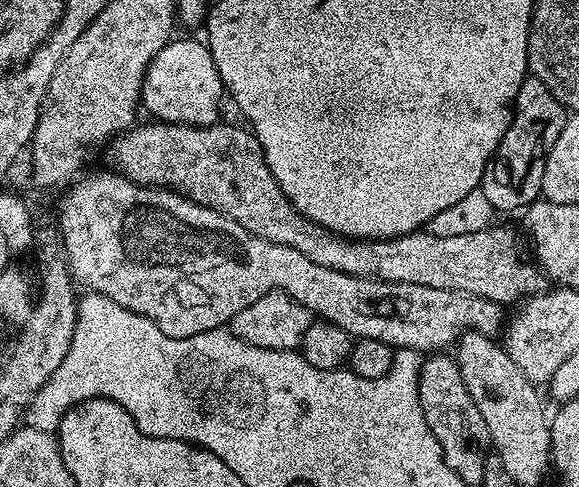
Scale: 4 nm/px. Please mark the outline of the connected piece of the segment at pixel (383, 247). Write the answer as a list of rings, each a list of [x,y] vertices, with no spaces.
[[[226,121],[211,123],[207,127],[194,127],[184,123],[147,122],[151,123],[140,122],[128,127],[113,140],[115,163],[119,166],[117,171],[122,178],[138,183],[140,187],[166,189],[177,195],[184,195],[186,199],[193,200],[205,209],[213,209],[229,217],[229,221],[237,221],[241,229],[265,241],[297,249],[297,253],[309,257],[309,261],[325,269],[337,269],[337,273],[380,279],[386,283],[429,285],[429,289],[461,291],[464,295],[476,295],[500,305],[508,305],[507,303],[513,302],[514,299],[523,301],[548,290],[547,276],[532,262],[528,252],[527,255],[523,252],[523,247],[511,227],[492,225],[483,231],[470,231],[449,237],[437,237],[430,235],[425,229],[420,229],[407,235],[398,235],[396,239],[348,239],[346,235],[336,235],[335,232],[326,231],[321,225],[309,221],[287,200],[269,165],[263,160],[261,145],[246,126],[230,127]]]

